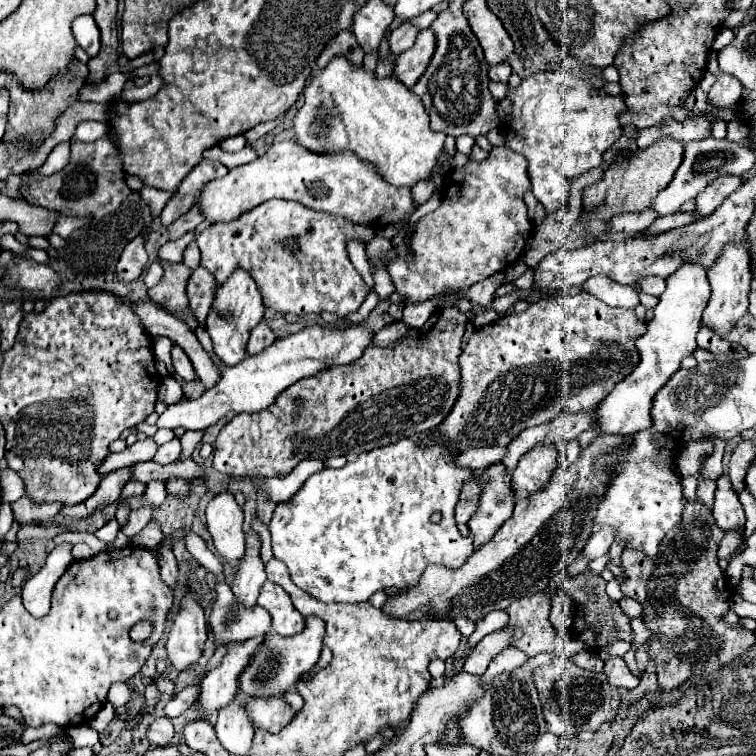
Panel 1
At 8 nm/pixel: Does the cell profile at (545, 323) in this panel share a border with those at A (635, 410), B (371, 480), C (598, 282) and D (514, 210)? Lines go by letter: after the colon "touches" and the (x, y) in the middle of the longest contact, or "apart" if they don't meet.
A: touches (629, 371)
B: touches (446, 443)
C: touches (606, 302)
D: apart

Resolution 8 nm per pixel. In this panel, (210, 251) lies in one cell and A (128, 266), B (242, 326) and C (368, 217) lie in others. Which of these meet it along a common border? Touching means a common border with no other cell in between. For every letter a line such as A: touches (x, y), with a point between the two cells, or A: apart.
A: apart
B: touches (251, 278)
C: touches (305, 206)

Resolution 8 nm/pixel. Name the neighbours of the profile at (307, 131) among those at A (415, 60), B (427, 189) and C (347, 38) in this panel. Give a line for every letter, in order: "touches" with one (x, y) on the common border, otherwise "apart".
A: touches (401, 82)
B: touches (422, 180)
C: touches (346, 59)

